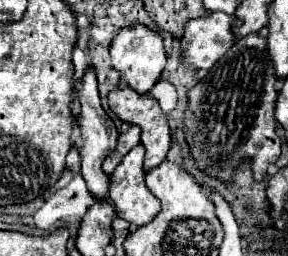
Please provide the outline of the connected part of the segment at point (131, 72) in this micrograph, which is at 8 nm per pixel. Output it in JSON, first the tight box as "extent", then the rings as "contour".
{"extent":[111,25,165,93],"contour":[[[131,25],[129,29],[119,29],[117,37],[113,39],[111,45],[111,59],[113,59],[113,67],[127,79],[129,87],[133,87],[139,93],[147,93],[151,91],[151,87],[157,83],[163,67],[165,67],[165,49],[163,49],[163,37],[149,29],[149,27],[141,27],[141,25]]]}

